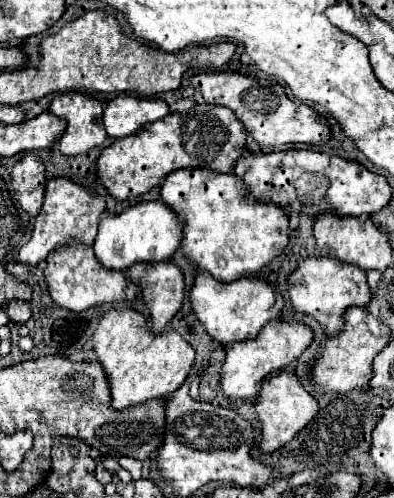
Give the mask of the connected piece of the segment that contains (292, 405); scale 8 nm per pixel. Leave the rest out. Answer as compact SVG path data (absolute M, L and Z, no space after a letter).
M284 369L262 383L260 397L256 401L256 413L262 423L262 453L272 453L288 443L298 431L302 431L316 415L318 403L316 399L304 389L298 375L292 369Z

